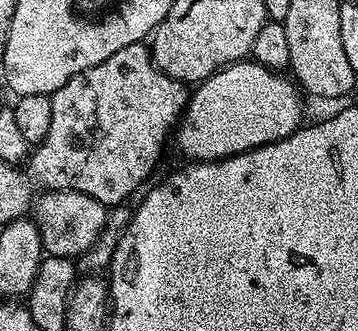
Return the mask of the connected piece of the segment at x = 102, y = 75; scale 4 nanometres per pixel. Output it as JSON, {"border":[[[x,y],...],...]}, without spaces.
{"border":[[[135,42],[114,52],[102,64],[78,72],[78,76],[66,80],[50,97],[50,132],[31,151],[26,167],[44,190],[82,192],[94,196],[105,208],[113,208],[126,201],[151,176],[164,141],[167,138],[169,141],[188,105],[190,90],[185,83],[166,76],[166,72],[154,65],[152,51],[144,42]]]}

